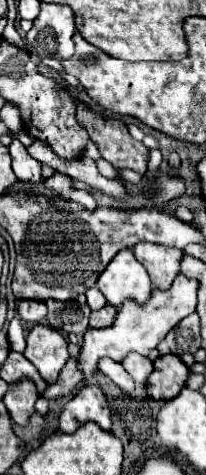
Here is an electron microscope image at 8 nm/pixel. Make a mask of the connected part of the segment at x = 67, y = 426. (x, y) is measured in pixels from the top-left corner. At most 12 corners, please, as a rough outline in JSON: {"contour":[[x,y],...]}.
{"contour":[[83,386],[59,418],[61,432],[97,422],[111,430],[111,410],[99,386]]}

